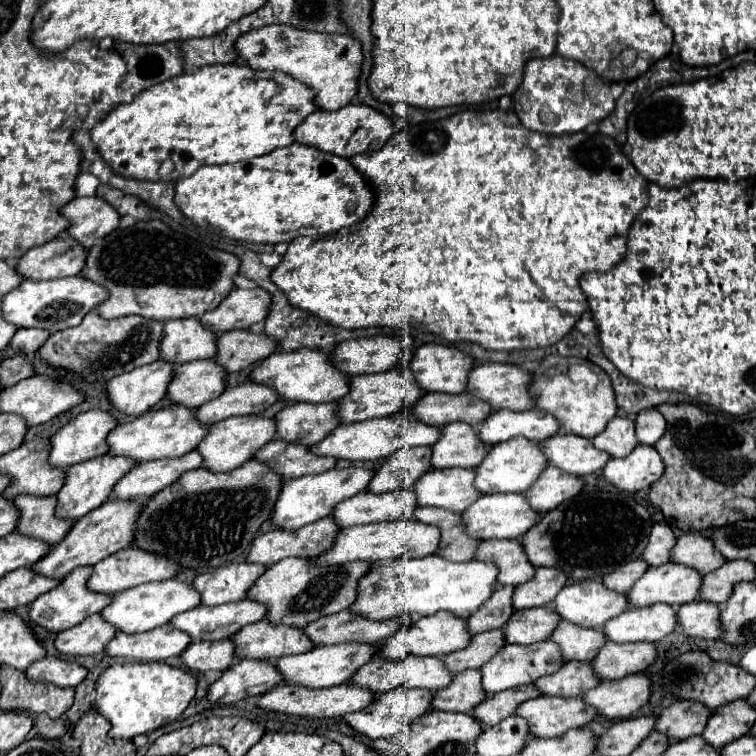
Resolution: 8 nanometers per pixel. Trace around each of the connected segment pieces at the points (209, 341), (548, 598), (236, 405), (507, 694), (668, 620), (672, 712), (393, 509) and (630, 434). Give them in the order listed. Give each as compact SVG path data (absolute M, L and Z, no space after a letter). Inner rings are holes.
M199 317L175 319L165 323L165 337L161 341L163 359L175 365L191 359L213 359L217 355L217 333L207 329ZM209 355L209 357L193 357Z
M539 567L531 581L515 589L513 605L515 609L549 605L565 585L567 585L567 575L563 571L559 571L559 577L557 577L555 567Z
M247 381L237 387L229 387L217 399L201 405L197 409L197 417L201 423L213 425L213 423L219 423L219 421L223 421L227 417L235 417L235 415L263 413L277 401L281 401L281 399L275 389L261 385L261 383Z
M523 685L523 687L515 687L511 691L501 691L499 695L487 697L481 705L475 707L473 715L481 721L483 727L487 725L497 725L503 719L515 715L517 707L529 699L539 697L539 689L533 685Z
M655 603L643 609L629 609L623 615L611 619L603 633L615 643L635 643L635 641L661 641L665 635L673 633L677 627L677 611L667 603Z
M677 701L671 707L663 709L655 729L659 729L659 733L665 733L671 739L683 741L687 737L701 735L709 717L709 707L693 701Z
M399 489L391 493L371 493L363 491L343 503L333 511L339 527L411 519L417 509L417 497L411 489Z
M625 415L615 417L607 425L607 429L593 439L593 445L597 449L607 451L613 457L627 457L637 443L639 441L635 437L635 421Z

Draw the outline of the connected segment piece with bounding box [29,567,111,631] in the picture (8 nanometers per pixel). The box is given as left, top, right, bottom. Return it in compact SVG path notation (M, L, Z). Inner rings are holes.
M77 567L71 575L67 575L67 579L61 581L59 587L35 599L35 603L31 603L31 609L29 609L29 621L49 631L65 631L69 627L83 623L83 619L87 619L89 615L101 613L111 603L111 595L95 593L87 589L87 579L91 577L91 573L93 573L93 567Z

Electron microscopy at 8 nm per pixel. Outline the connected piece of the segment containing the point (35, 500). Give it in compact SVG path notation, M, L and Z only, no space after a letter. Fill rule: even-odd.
M17 495L15 505L21 511L17 531L27 537L37 537L55 545L73 527L75 519L61 519L55 515L55 495Z

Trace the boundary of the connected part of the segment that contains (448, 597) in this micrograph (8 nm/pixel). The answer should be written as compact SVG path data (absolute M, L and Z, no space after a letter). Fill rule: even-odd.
M429 555L421 559L399 557L389 563L375 565L361 581L357 591L357 601L351 609L369 619L391 619L403 613L417 617L433 615L437 611L453 611L459 617L471 617L495 591L499 569L495 563L467 561L451 563L439 555Z

